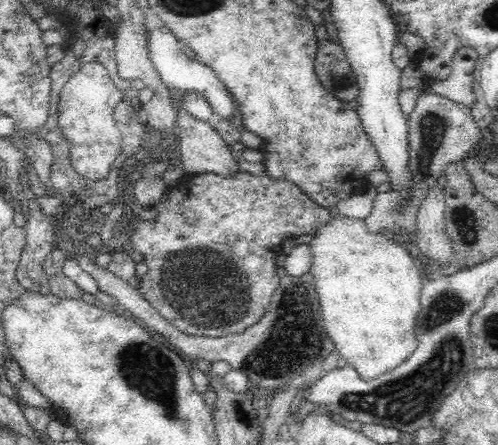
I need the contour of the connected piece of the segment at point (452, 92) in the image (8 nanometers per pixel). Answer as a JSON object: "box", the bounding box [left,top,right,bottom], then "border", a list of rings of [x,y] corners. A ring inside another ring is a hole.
{"box":[428,47,478,108],"border":[[[462,47],[452,57],[452,74],[444,80],[436,80],[428,87],[434,94],[474,108],[478,101],[473,92],[474,68],[478,53],[470,47]]]}

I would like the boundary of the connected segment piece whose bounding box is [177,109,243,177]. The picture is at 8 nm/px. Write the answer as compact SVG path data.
M186 109L178 110L178 125L180 125L180 156L184 171L187 174L214 173L224 177L234 177L243 171L234 158L231 147L224 142L213 126L193 118Z

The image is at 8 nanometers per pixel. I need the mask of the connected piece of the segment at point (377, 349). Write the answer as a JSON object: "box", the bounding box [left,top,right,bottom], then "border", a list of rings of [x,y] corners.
{"box":[309,216,425,381],"border":[[[338,216],[336,220],[330,219],[330,222],[327,222],[326,226],[322,226],[317,232],[316,237],[310,242],[313,261],[309,272],[313,274],[315,292],[319,296],[325,331],[334,343],[335,351],[339,353],[339,358],[354,367],[359,374],[359,378],[364,381],[369,381],[381,374],[393,371],[398,366],[402,366],[410,358],[411,354],[414,354],[414,350],[417,347],[417,338],[415,338],[414,333],[415,318],[421,310],[421,292],[425,281],[420,279],[420,267],[416,268],[416,264],[414,264],[416,259],[413,256],[408,256],[408,252],[402,248],[400,240],[390,240],[386,239],[383,234],[370,233],[363,220],[352,220]]]}

